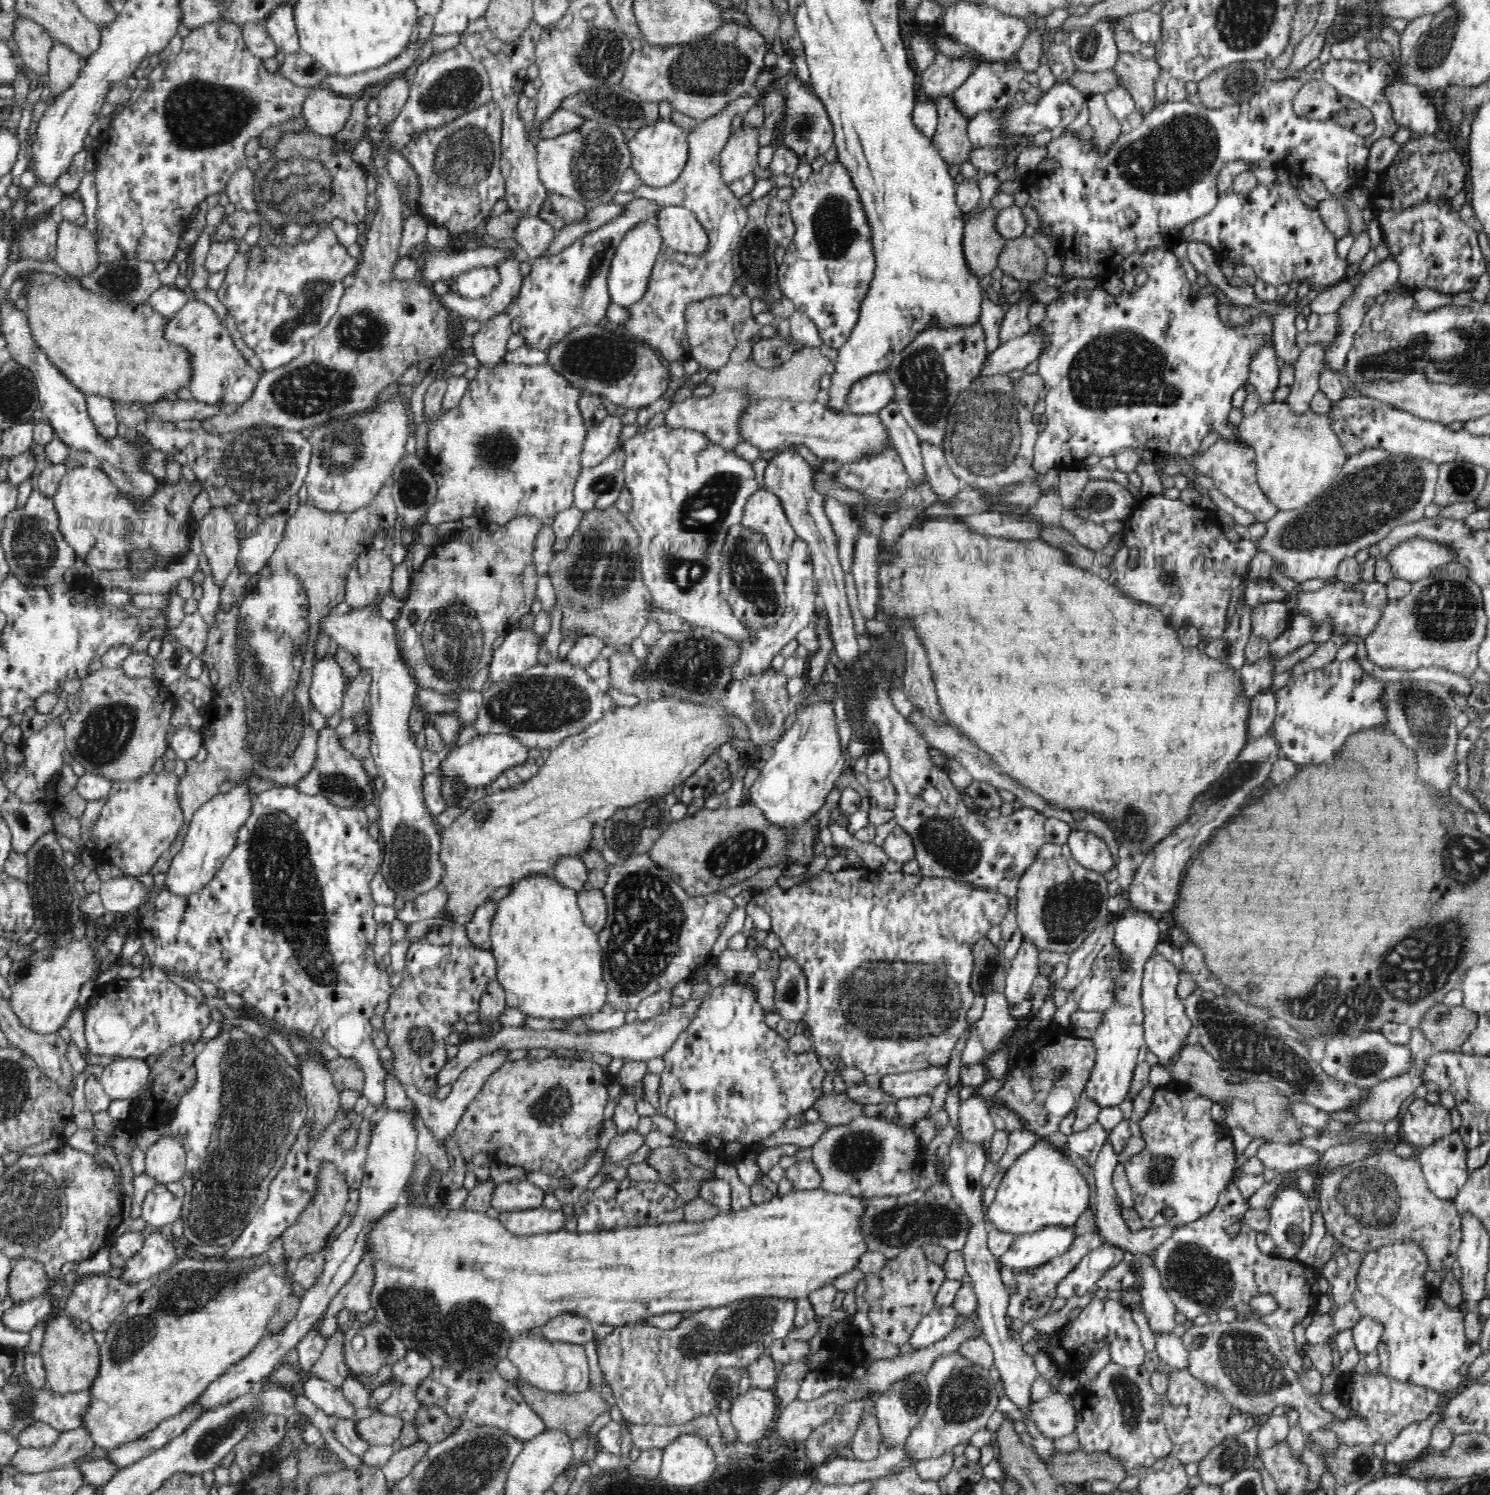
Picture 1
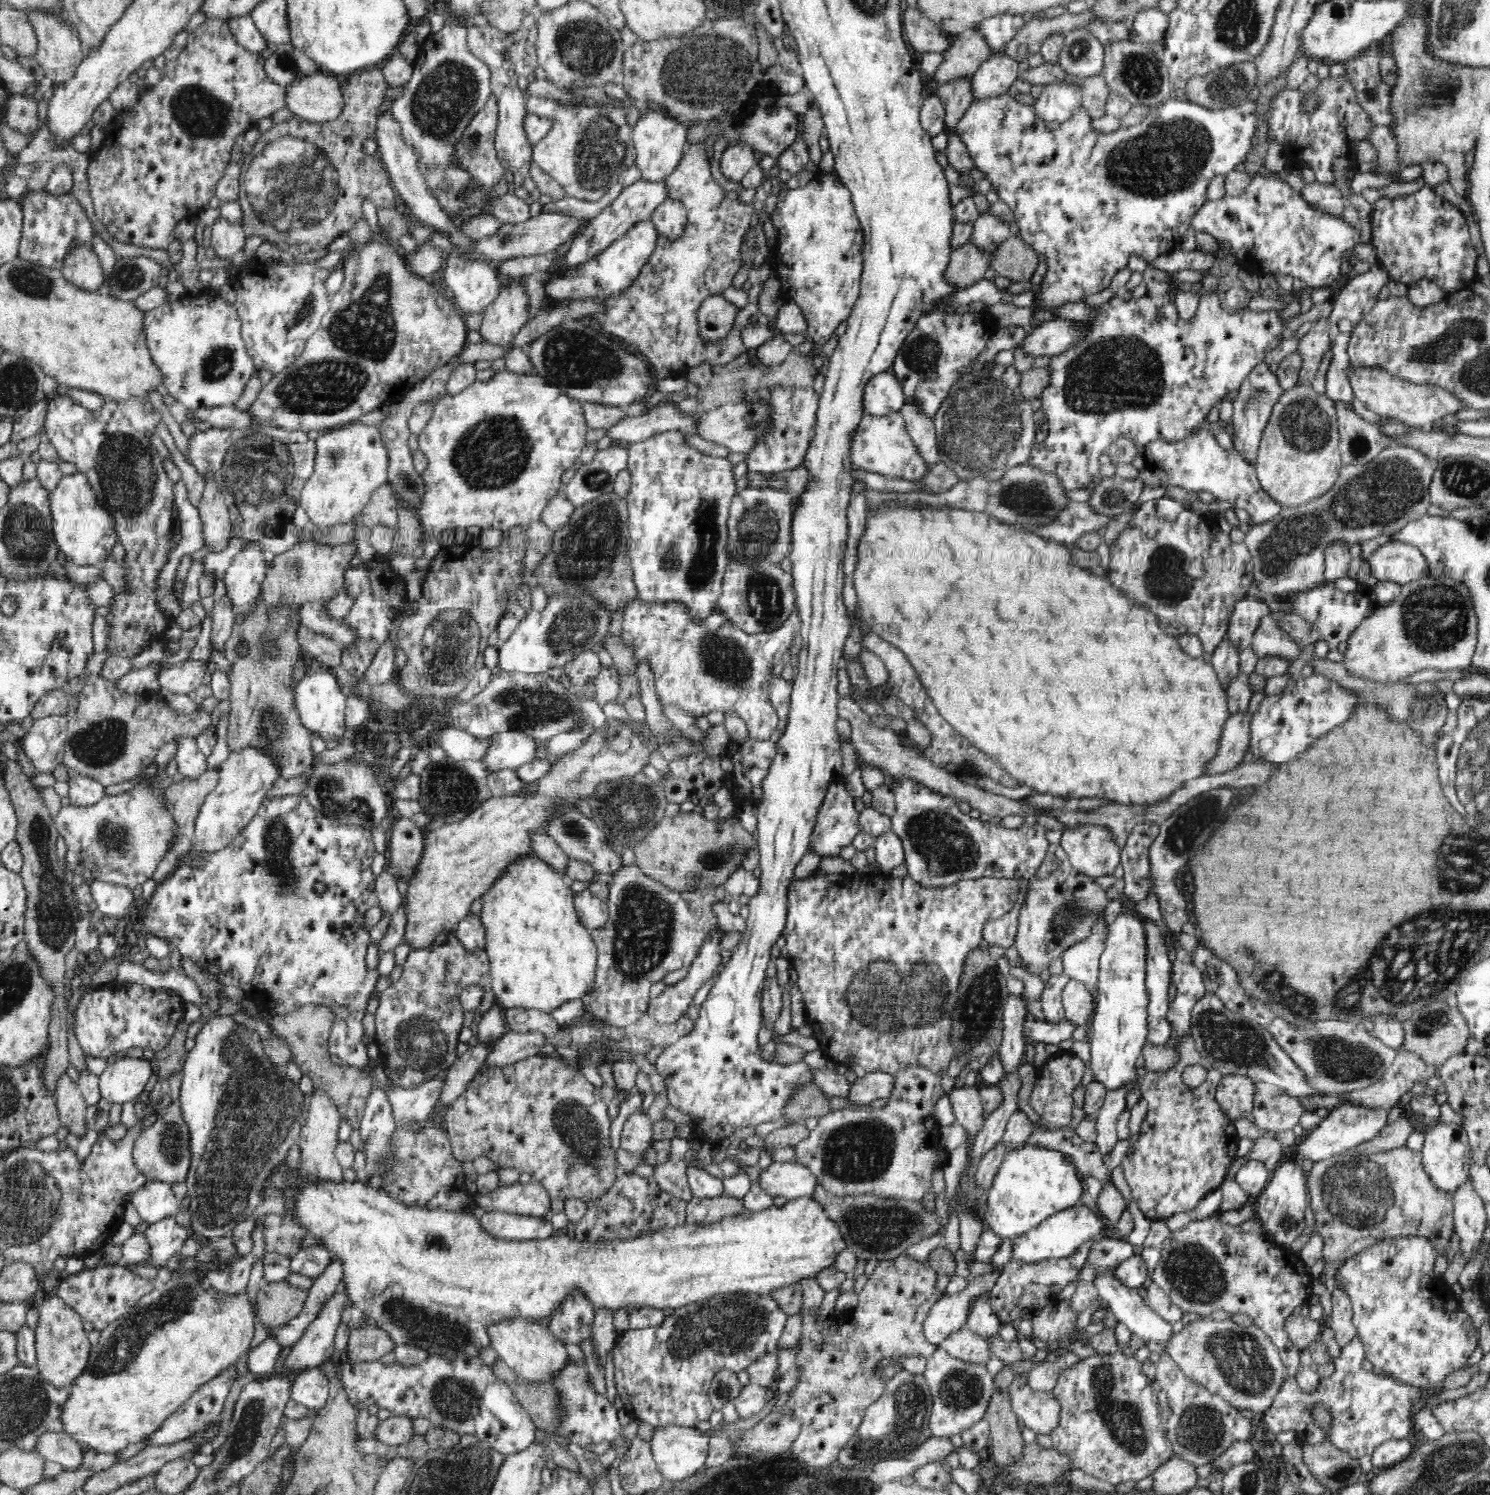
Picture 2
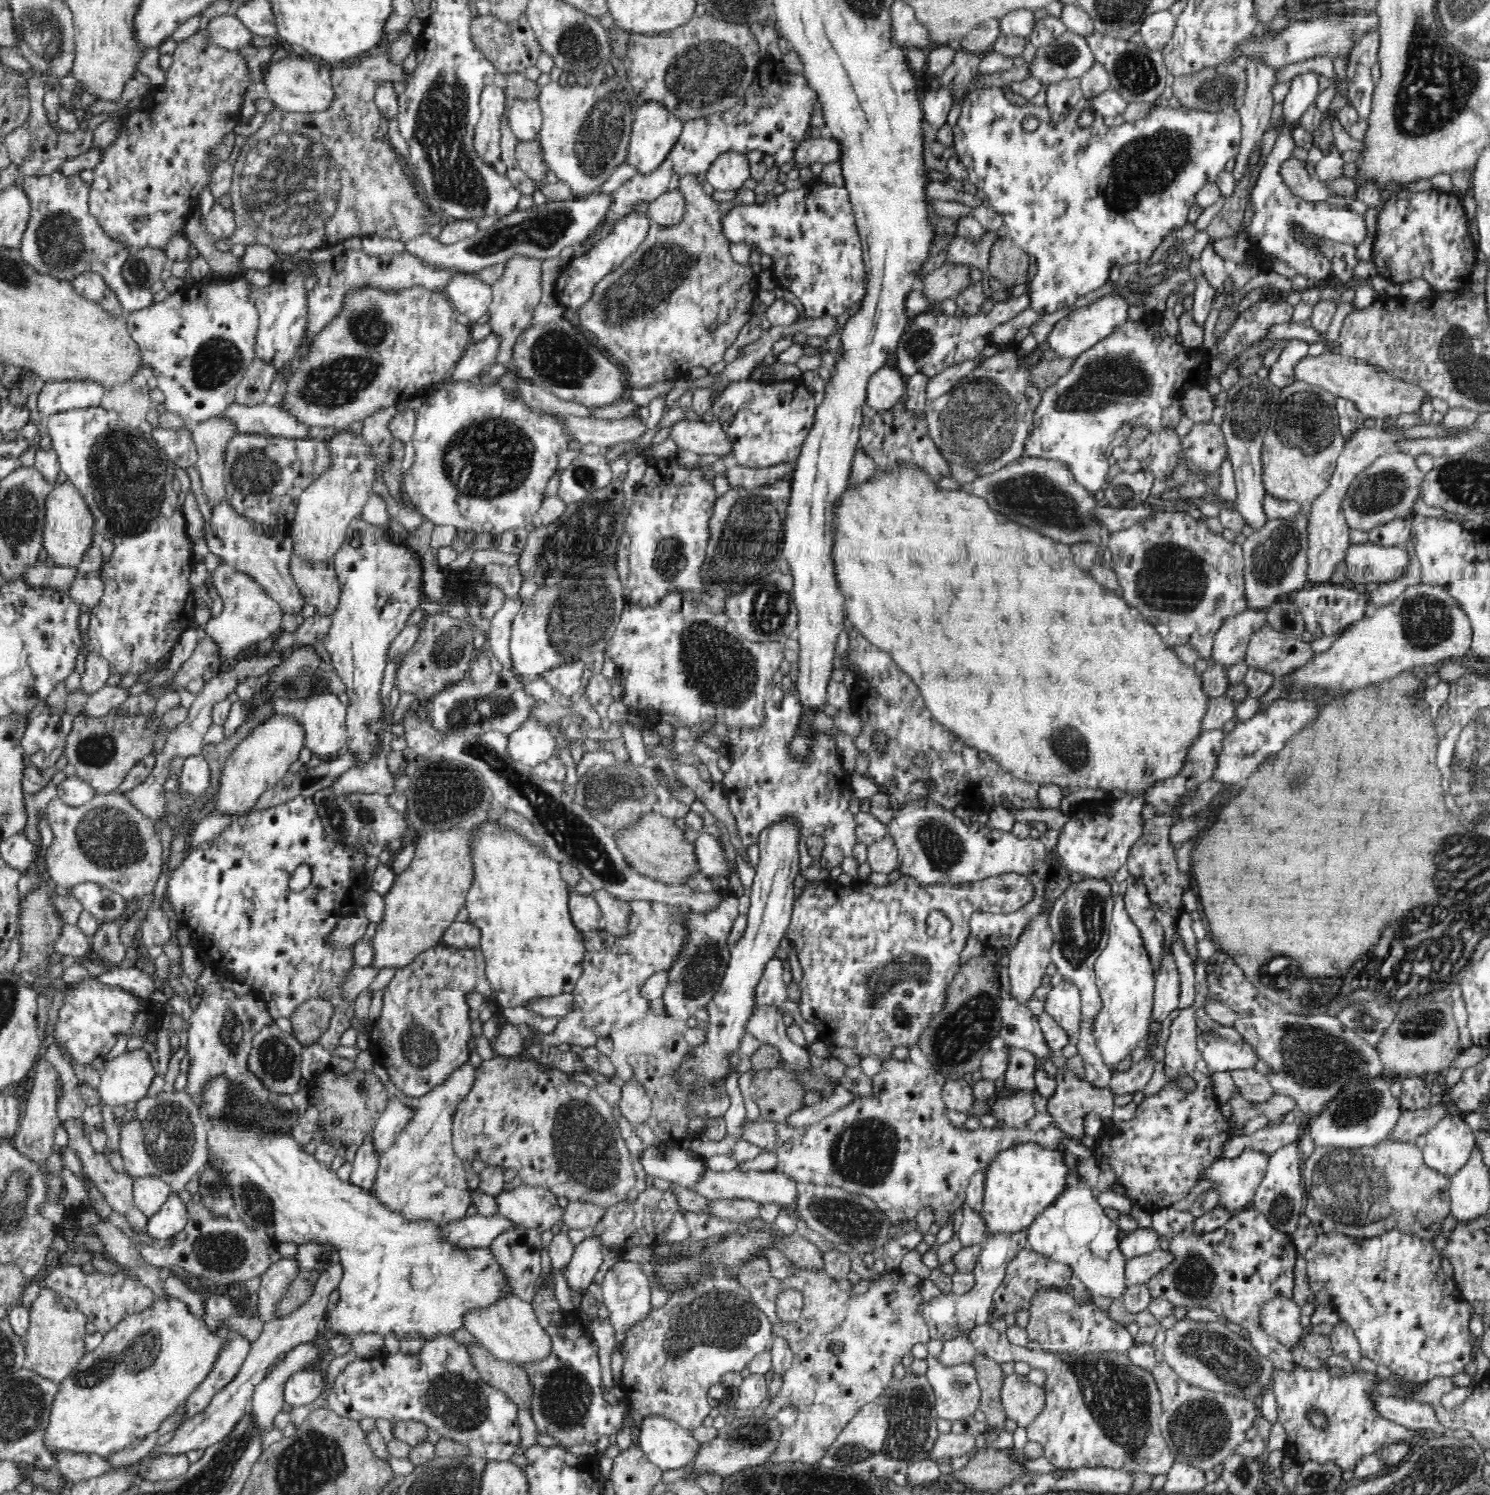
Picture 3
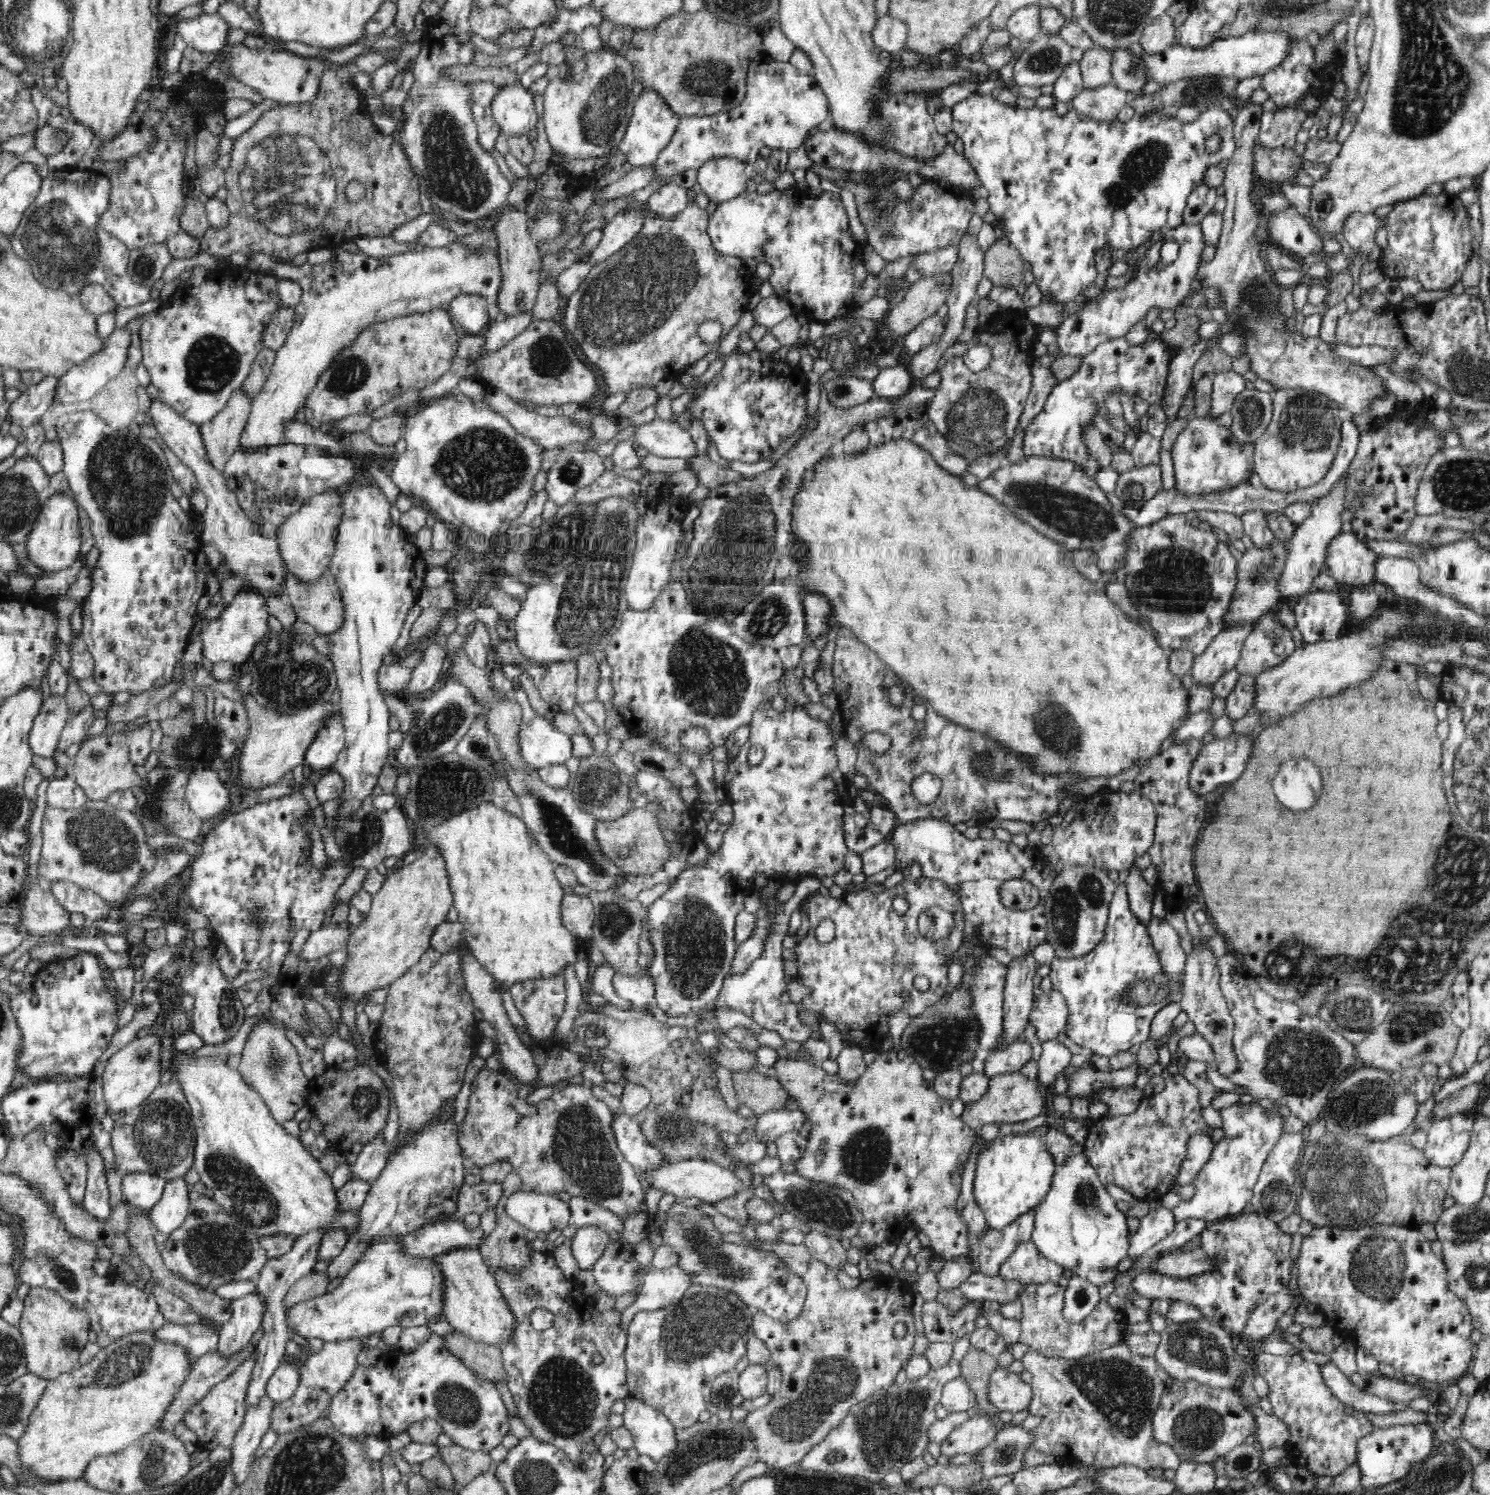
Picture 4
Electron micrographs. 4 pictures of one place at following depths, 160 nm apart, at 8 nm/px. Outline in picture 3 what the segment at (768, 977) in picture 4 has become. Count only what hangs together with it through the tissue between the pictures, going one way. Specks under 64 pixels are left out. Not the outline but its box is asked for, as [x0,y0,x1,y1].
[756,957,817,1042]

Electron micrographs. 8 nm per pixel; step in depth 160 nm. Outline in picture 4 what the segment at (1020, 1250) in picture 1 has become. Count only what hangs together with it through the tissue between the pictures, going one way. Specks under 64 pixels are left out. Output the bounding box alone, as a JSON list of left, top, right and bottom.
[1031,1153,1128,1286]

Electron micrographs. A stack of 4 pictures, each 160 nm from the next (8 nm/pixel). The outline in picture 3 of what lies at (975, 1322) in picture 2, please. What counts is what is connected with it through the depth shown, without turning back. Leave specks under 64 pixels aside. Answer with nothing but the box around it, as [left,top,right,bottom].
[969,1321,1176,1478]

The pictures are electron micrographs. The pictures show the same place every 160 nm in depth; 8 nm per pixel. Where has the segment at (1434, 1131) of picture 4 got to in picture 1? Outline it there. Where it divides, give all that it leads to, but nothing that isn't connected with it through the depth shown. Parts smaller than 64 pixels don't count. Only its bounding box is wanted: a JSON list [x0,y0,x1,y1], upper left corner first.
[1418,1131,1470,1201]

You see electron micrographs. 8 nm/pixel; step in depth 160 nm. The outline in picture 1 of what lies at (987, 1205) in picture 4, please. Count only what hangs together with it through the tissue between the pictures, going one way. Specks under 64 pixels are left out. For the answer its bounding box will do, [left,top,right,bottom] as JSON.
[986,1140,1090,1236]

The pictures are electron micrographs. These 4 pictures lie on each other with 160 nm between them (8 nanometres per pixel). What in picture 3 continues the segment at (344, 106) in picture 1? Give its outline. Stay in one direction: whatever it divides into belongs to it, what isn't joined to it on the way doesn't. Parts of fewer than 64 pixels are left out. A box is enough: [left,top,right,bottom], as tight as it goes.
[261,56,334,113]

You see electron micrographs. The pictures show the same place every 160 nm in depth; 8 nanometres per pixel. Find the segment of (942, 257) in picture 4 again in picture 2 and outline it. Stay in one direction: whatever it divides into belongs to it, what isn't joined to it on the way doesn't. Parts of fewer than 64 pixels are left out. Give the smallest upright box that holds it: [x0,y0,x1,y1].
[972,214,1010,251]

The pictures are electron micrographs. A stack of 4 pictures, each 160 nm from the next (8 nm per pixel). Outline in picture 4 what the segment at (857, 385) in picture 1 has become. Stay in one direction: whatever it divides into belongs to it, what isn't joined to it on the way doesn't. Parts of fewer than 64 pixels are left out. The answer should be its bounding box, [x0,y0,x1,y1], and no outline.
[874,366,914,398]

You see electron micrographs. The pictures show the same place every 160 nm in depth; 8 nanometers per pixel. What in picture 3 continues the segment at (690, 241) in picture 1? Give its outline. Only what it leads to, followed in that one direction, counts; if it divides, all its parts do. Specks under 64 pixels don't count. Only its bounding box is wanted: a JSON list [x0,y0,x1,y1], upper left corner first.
[647,189,685,228]

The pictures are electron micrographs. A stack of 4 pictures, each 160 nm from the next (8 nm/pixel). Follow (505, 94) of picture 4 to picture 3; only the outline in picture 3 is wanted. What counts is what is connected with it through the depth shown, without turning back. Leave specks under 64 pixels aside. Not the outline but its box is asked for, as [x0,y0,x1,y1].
[508,98,543,142]

